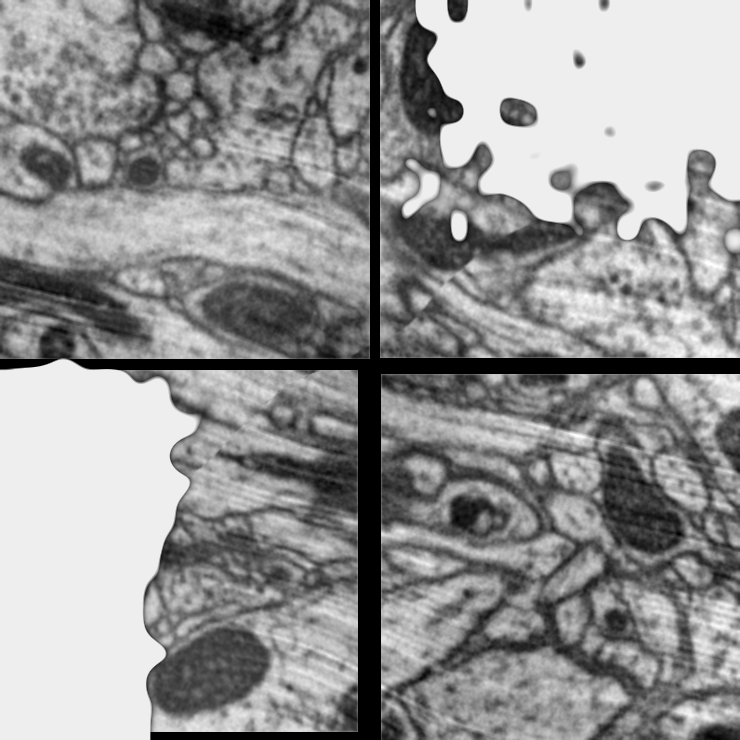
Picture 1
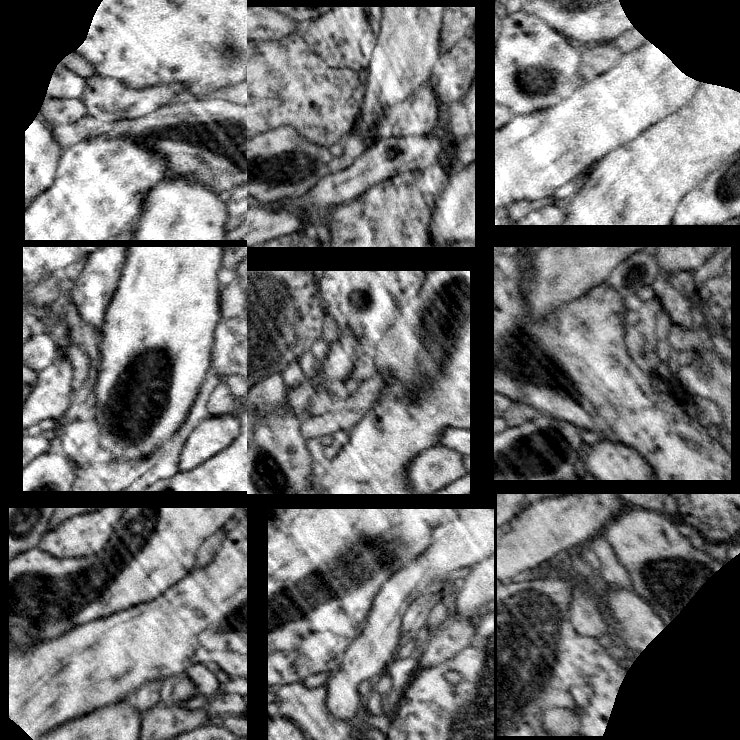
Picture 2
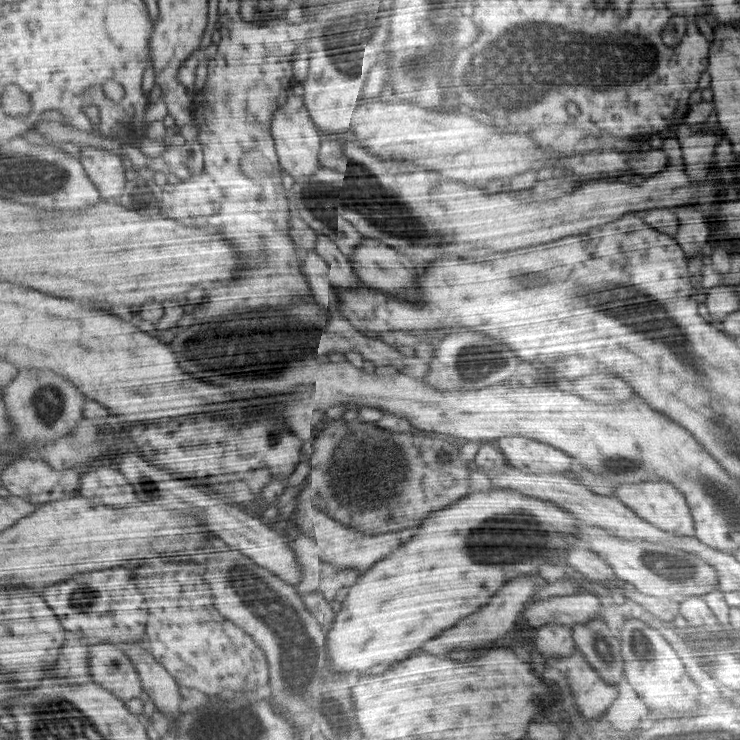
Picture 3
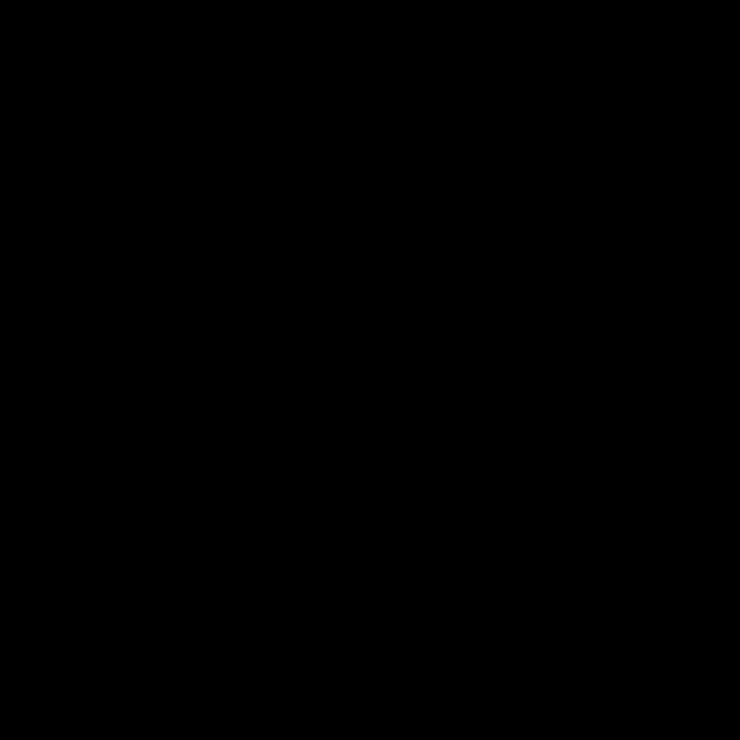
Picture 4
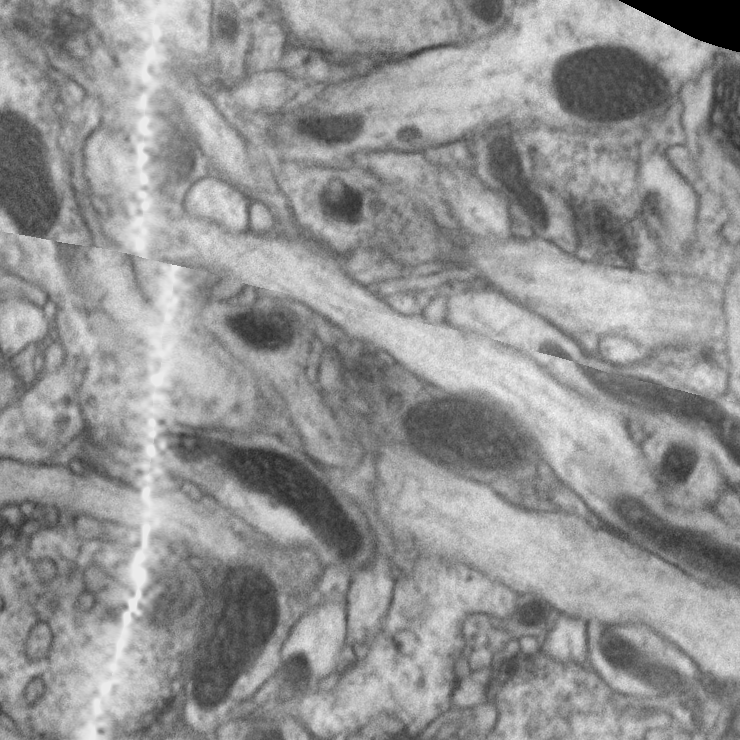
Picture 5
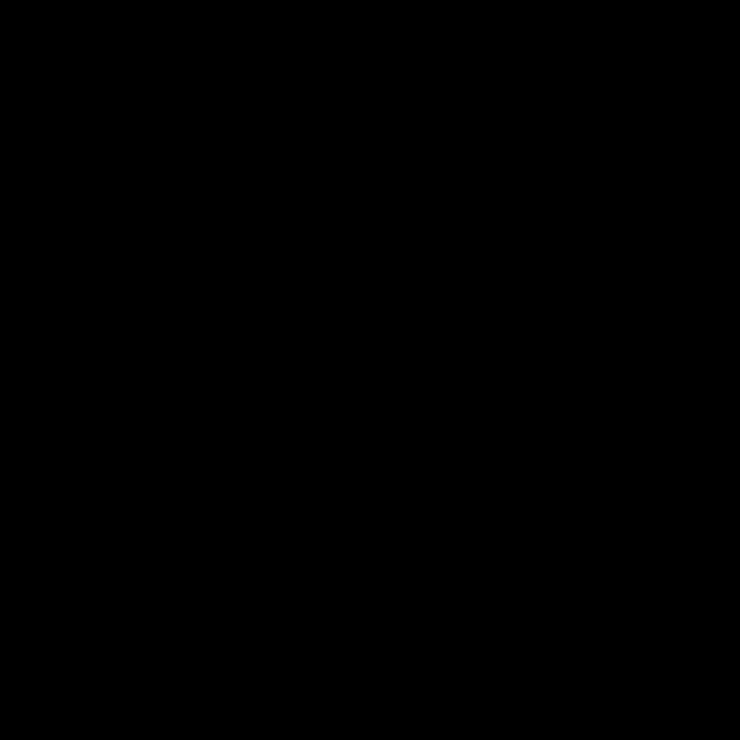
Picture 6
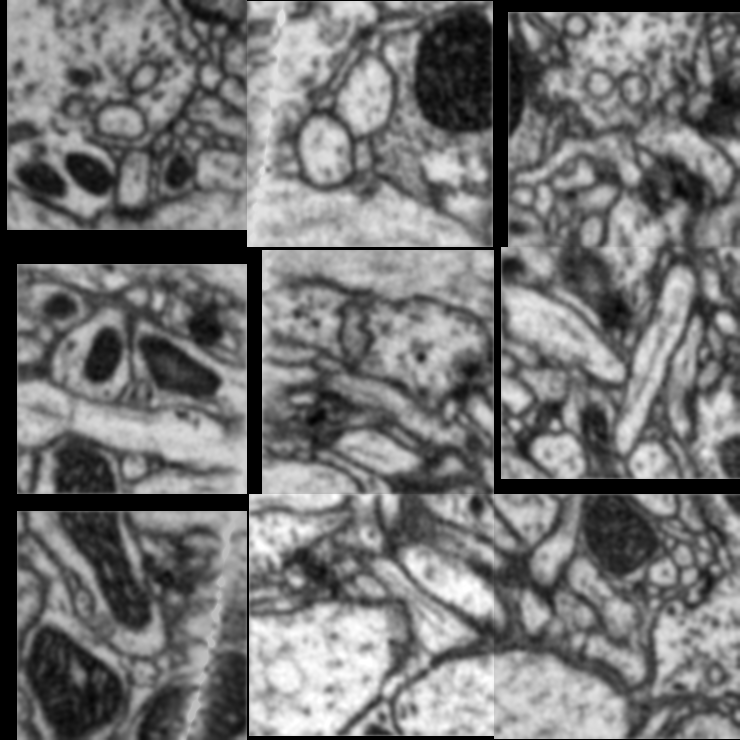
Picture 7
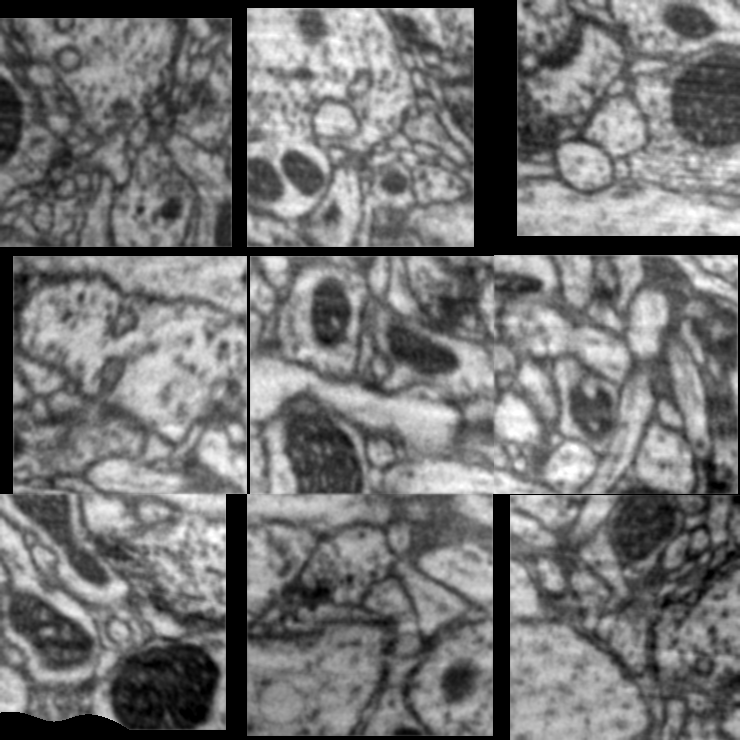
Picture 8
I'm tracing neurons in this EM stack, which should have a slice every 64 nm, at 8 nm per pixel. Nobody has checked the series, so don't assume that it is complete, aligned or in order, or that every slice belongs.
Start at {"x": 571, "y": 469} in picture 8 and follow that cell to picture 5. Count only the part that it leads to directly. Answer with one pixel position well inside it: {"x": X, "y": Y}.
{"x": 211, "y": 198}

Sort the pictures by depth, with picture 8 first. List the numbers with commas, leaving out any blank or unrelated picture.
8, 7, 1, 5, 3, 2

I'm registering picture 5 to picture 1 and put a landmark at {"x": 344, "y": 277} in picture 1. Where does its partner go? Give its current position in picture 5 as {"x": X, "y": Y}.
{"x": 371, "y": 452}

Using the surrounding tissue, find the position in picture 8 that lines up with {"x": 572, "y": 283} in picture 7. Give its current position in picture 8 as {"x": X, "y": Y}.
{"x": 546, "y": 284}

